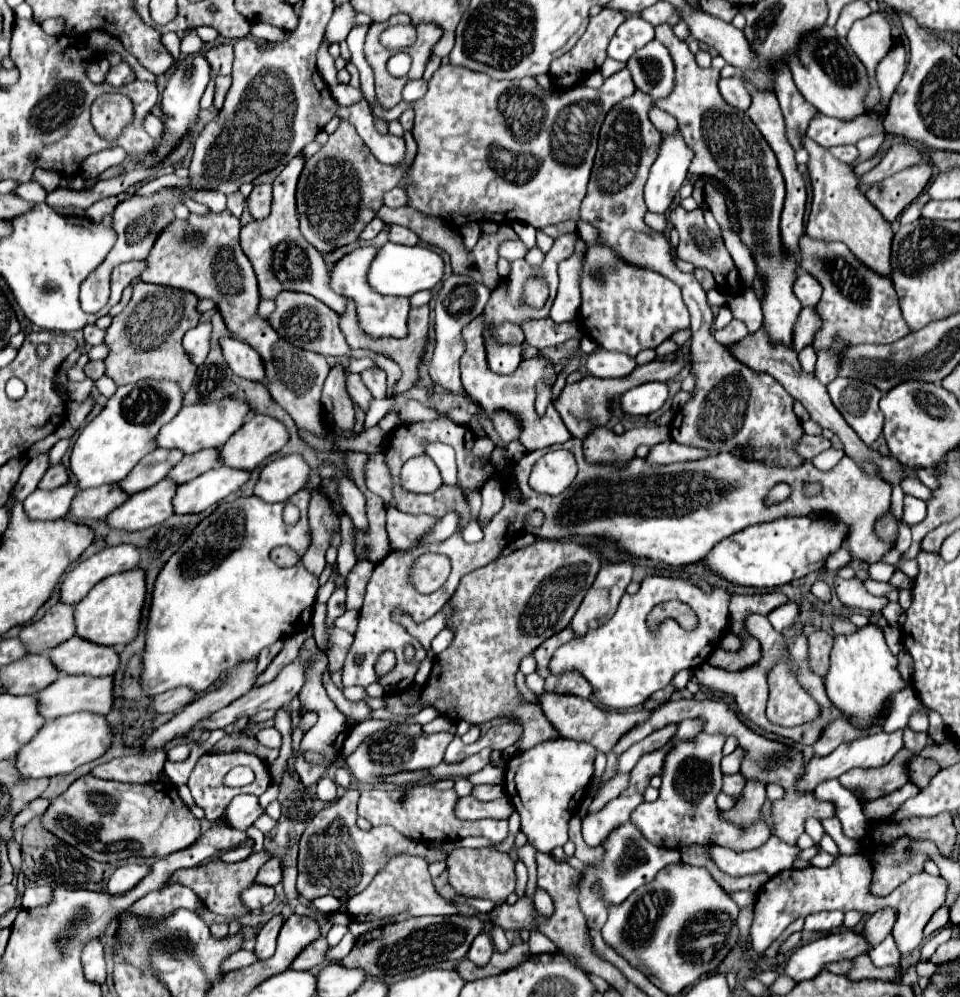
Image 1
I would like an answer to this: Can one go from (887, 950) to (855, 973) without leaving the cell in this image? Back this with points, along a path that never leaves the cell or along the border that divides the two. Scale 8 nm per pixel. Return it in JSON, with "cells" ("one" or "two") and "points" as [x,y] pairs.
{"cells":"two","points":[[868,954],[870,956],[870,959],[872,960],[872,963],[877,968],[886,968],[892,966],[897,972]]}

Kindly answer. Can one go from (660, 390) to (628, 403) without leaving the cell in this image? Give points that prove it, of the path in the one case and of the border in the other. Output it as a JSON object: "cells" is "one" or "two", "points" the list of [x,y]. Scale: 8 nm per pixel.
{"cells":"one","points":[[629,400]]}

